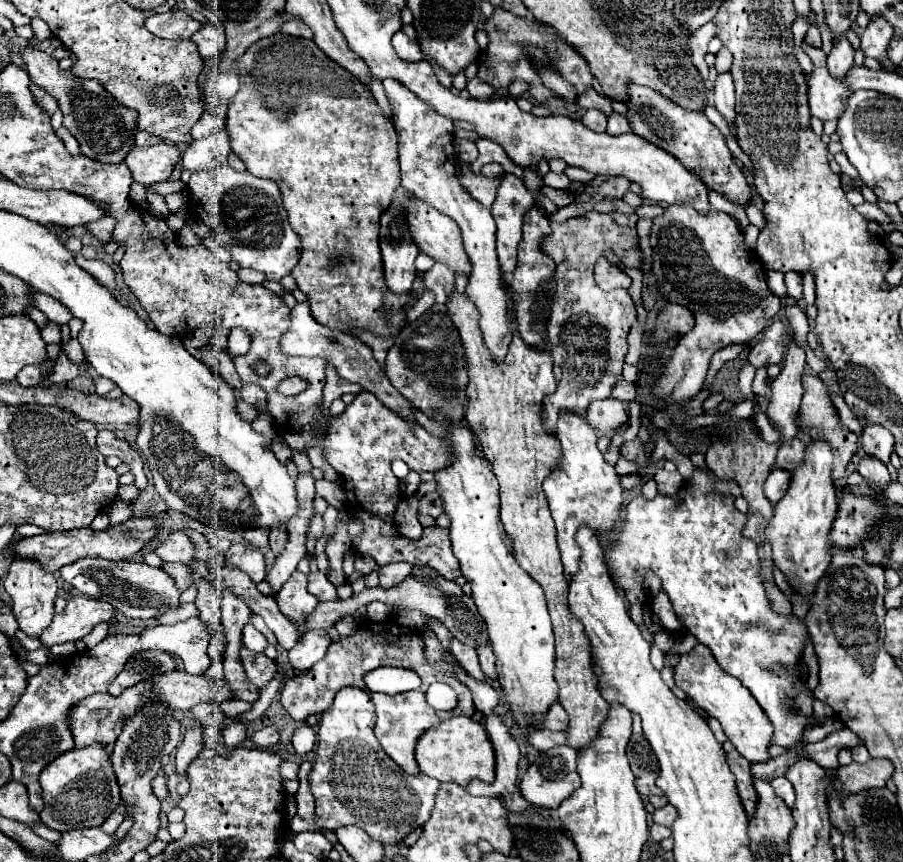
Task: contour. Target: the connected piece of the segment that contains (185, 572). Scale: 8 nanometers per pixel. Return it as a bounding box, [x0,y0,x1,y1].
[163,563,193,591]

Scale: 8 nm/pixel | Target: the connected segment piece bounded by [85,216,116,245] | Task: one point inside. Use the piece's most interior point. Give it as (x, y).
(102, 229)

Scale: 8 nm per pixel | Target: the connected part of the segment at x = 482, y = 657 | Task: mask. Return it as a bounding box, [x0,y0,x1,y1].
[477,645,497,679]

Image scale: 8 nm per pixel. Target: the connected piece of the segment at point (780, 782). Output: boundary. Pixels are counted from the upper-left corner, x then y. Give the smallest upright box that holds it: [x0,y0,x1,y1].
[771,777,795,807]

